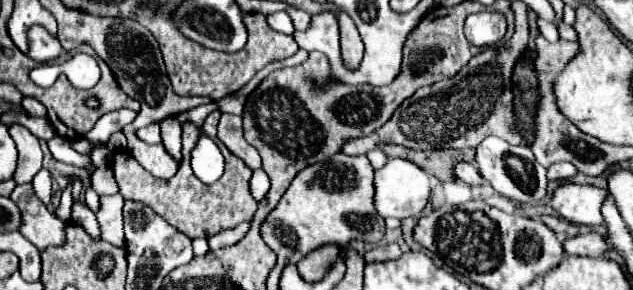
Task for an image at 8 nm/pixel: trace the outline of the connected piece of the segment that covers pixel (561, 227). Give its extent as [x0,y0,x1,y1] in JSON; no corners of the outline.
[543,217,579,241]

